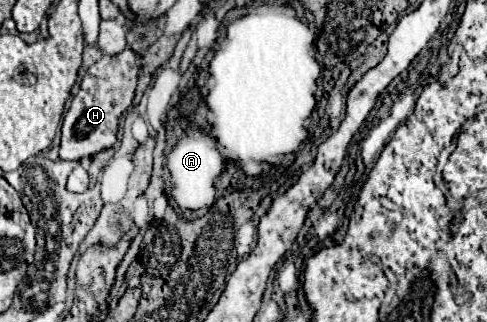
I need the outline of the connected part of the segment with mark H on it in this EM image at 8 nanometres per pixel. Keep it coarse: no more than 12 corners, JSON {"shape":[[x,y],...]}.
{"shape":[[135,52],[103,56],[81,80],[59,156],[111,148],[137,86]]}

